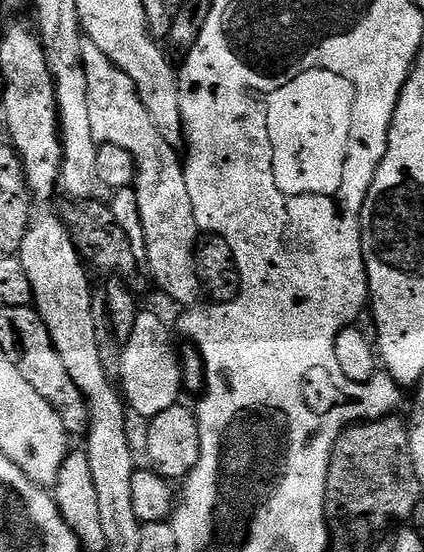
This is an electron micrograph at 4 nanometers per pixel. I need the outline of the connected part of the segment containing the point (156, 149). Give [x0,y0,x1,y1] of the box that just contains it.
[82,44,203,306]

